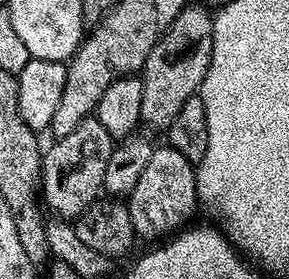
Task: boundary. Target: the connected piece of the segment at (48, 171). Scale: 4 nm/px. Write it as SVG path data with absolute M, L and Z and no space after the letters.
M89 117L76 126L74 133L66 133L66 137L56 139L53 144L42 155L42 203L52 210L53 216L74 221L101 194L114 140L96 118Z

